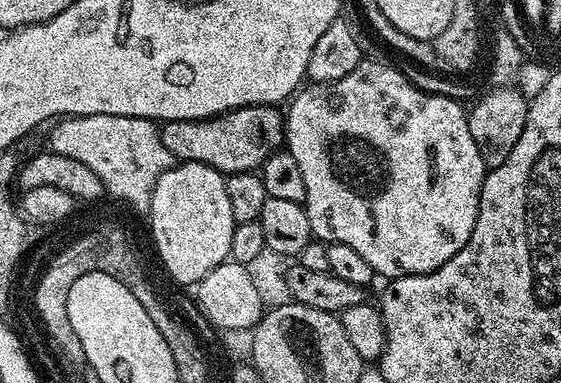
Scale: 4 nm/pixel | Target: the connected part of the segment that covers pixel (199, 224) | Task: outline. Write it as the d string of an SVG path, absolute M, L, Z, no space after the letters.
M176 162L159 178L153 189L152 231L159 239L161 257L167 259L167 267L171 267L173 277L180 285L198 285L205 273L228 262L235 224L233 209L229 206L229 193L225 193L225 177L209 165Z

